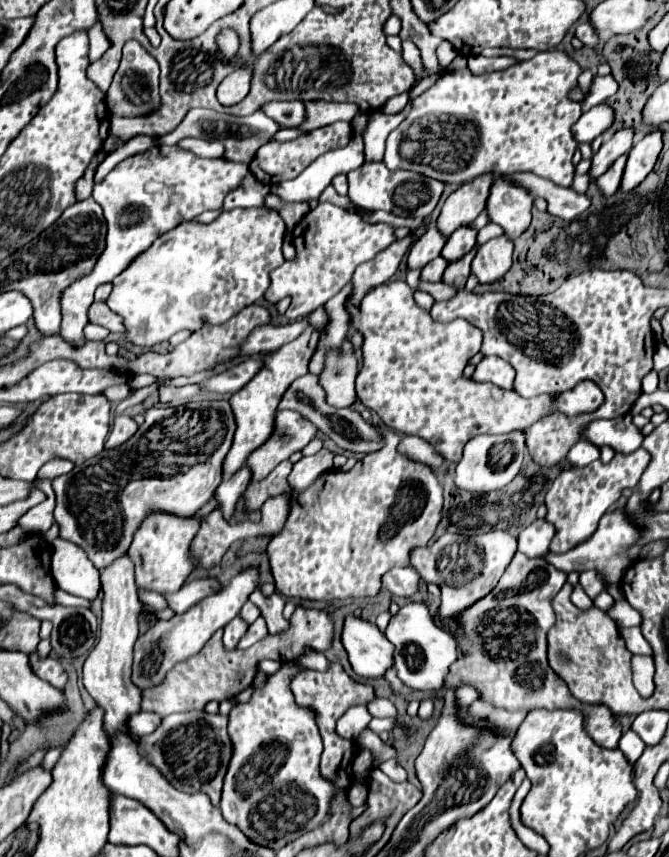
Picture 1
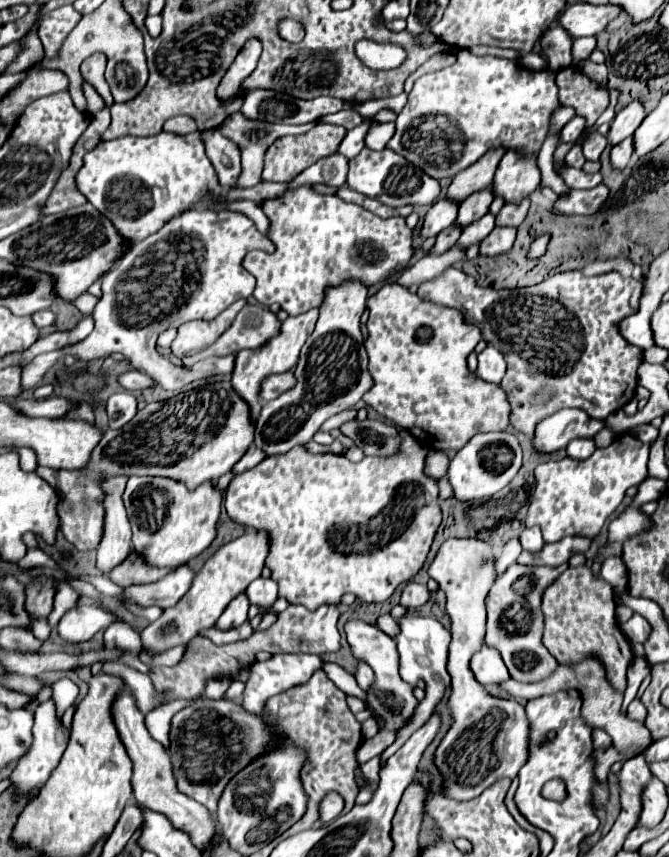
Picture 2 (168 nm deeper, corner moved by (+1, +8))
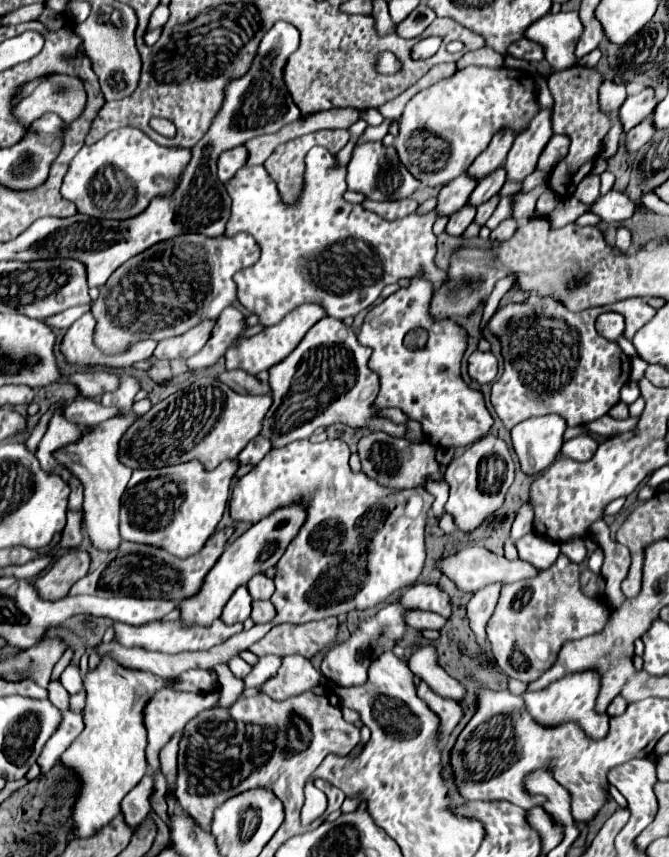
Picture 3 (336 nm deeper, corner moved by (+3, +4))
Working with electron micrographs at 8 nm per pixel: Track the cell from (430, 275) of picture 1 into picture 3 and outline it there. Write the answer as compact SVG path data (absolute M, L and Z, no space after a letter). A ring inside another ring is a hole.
M464 205L460 211L450 215L450 221L446 225L446 233L450 237L460 237L464 233L464 229L474 221L474 215L476 215L476 207Z

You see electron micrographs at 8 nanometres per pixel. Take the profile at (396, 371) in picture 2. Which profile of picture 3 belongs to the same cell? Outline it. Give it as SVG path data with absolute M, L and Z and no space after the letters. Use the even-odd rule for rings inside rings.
M424 279L410 281L410 287L402 287L378 305L374 305L360 329L358 341L372 349L370 369L380 377L380 393L374 407L378 411L396 407L402 409L408 419L422 425L422 433L436 449L466 447L484 437L494 425L492 415L486 409L484 395L478 389L466 385L460 375L462 357L468 347L468 333L454 319L436 321L430 315L430 303L418 285L430 285ZM412 327L426 327L430 339L424 349L410 351L404 347L404 335Z

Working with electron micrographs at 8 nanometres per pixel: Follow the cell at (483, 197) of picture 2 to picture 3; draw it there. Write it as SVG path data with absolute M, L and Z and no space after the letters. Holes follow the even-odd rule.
M502 167L496 169L494 173L490 173L488 177L480 179L478 185L476 185L476 189L472 191L472 195L470 195L470 199L468 199L468 205L478 207L478 205L486 203L490 197L494 197L494 195L502 189L504 181L506 181L506 173L504 173Z

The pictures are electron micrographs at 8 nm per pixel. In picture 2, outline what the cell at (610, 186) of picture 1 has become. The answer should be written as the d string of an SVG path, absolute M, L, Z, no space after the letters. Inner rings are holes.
M628 137L628 139L624 139L622 143L614 145L614 147L612 147L612 153L610 153L612 167L624 169L624 167L628 165L632 153L634 153L634 137Z

